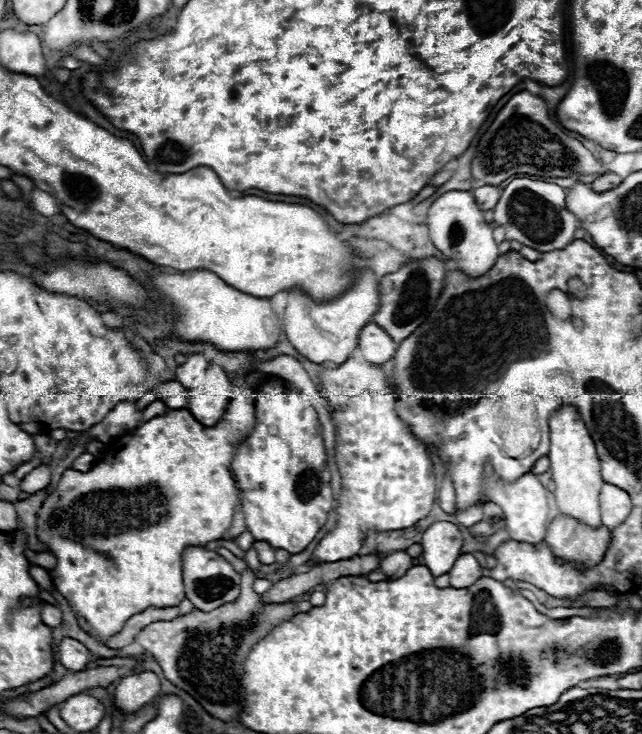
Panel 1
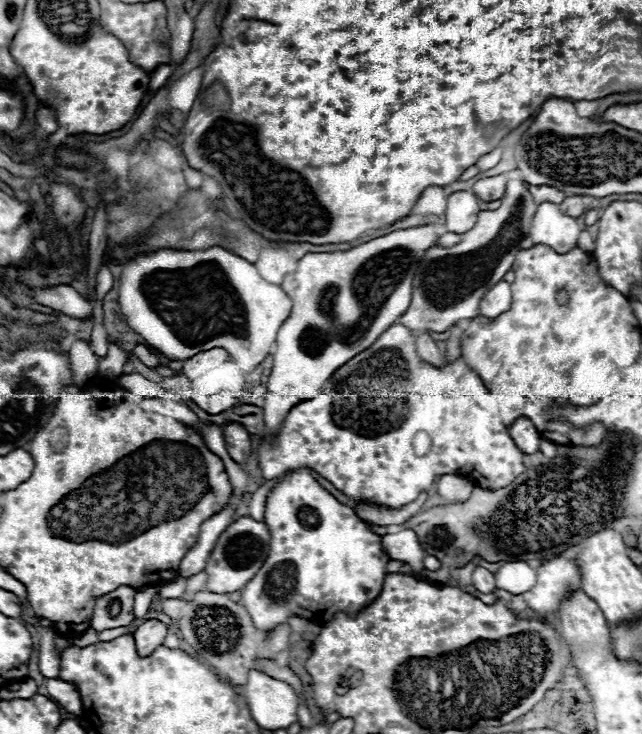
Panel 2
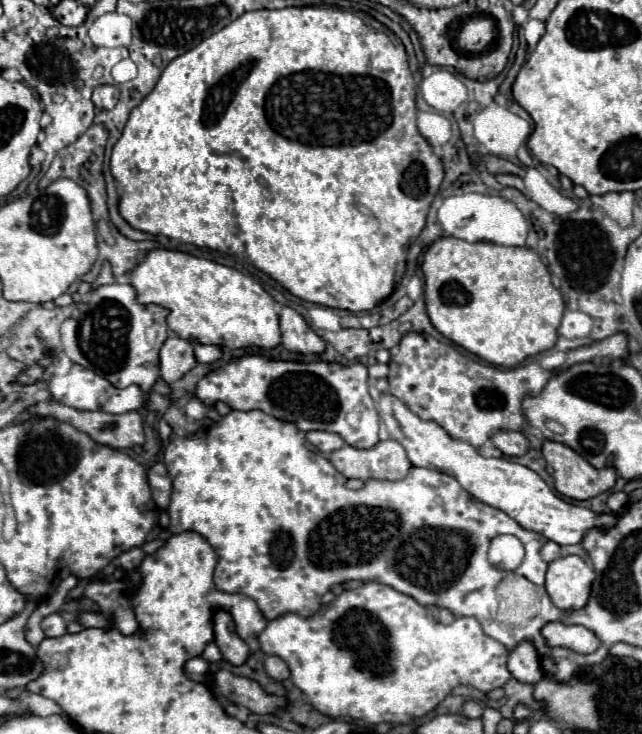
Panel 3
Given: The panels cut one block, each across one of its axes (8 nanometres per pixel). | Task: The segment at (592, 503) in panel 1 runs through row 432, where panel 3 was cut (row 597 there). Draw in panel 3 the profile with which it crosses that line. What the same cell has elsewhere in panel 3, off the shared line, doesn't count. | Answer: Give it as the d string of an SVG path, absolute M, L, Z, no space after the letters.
M564 556L548 564L546 592L560 610L580 610L590 598L594 576L580 556Z

